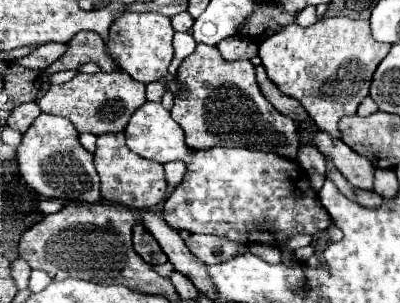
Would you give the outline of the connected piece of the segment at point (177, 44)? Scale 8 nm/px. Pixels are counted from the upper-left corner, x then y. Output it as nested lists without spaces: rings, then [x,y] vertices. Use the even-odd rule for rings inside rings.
[[[178,31],[178,33],[174,33],[172,45],[174,48],[172,65],[178,66],[178,63],[182,61],[182,57],[188,57],[188,55],[194,51],[196,41],[192,39],[190,33],[180,33],[180,31]]]

